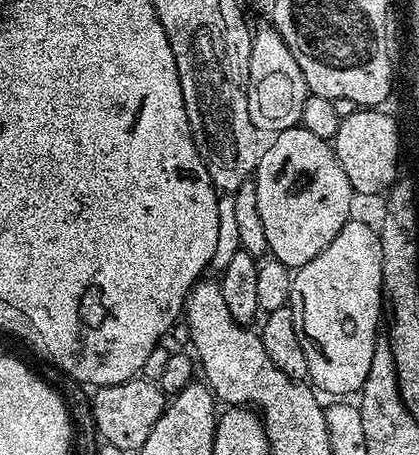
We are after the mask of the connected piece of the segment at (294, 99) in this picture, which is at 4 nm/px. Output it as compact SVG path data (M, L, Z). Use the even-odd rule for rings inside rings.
M272 26L253 29L250 37L252 54L250 55L250 77L248 78L248 114L250 120L259 133L277 134L289 128L299 127L304 110L304 102L308 95L308 89L304 82L304 74L300 74L300 66L296 58L292 58L292 50L284 42L284 38Z

